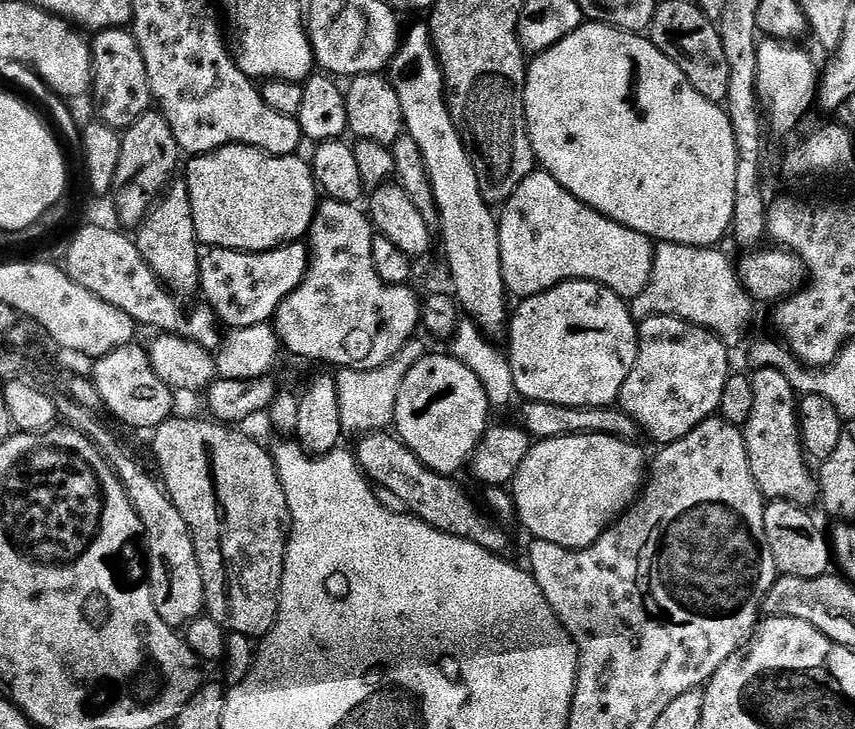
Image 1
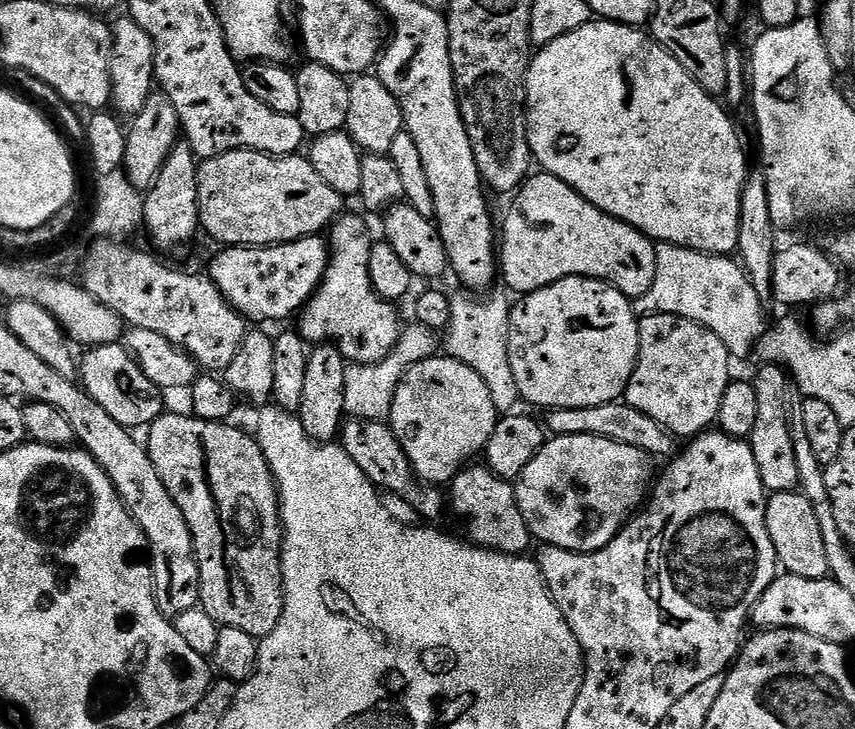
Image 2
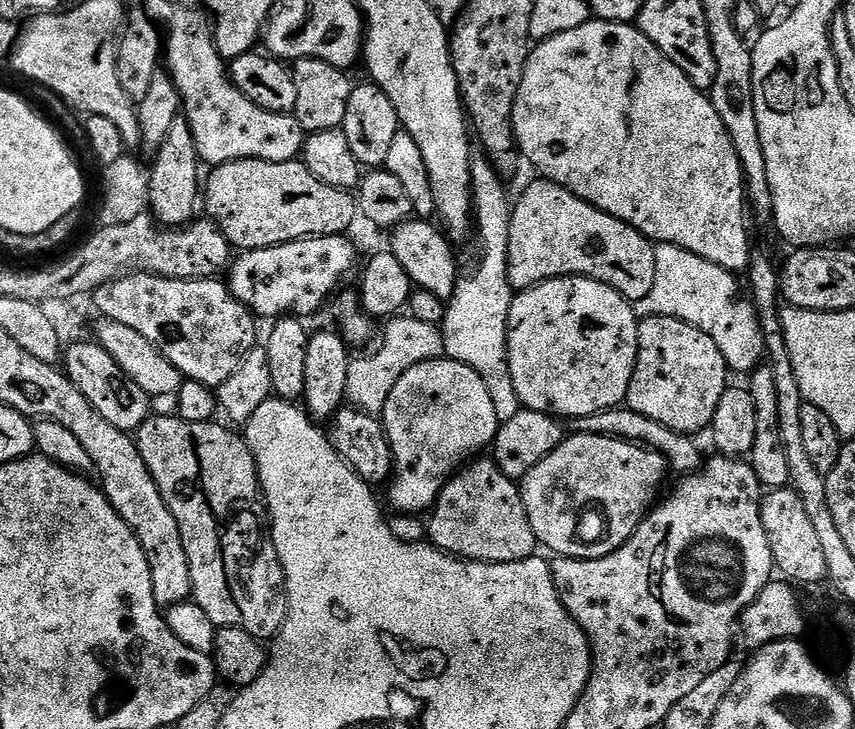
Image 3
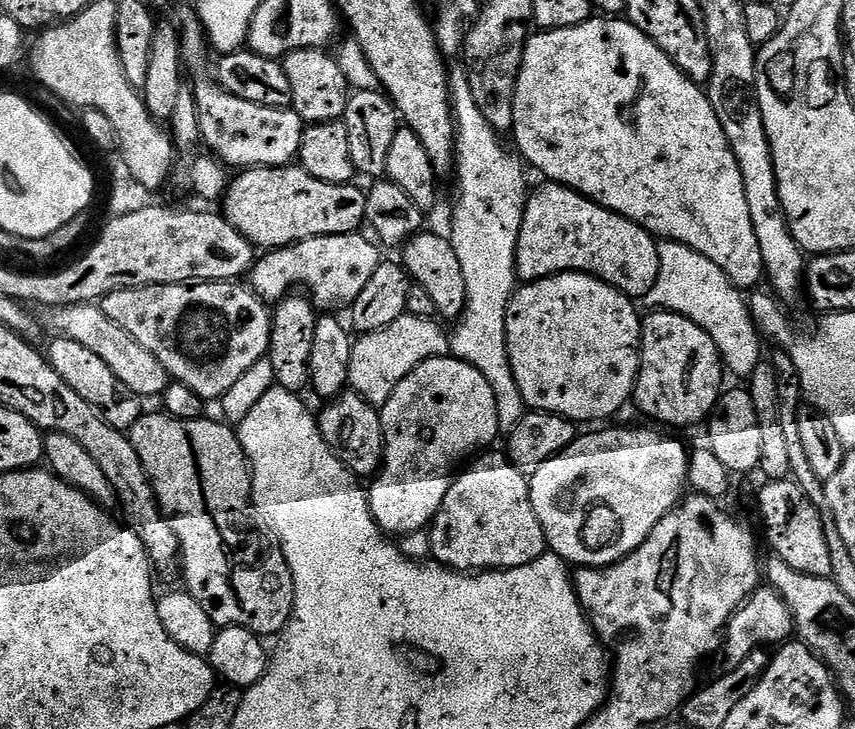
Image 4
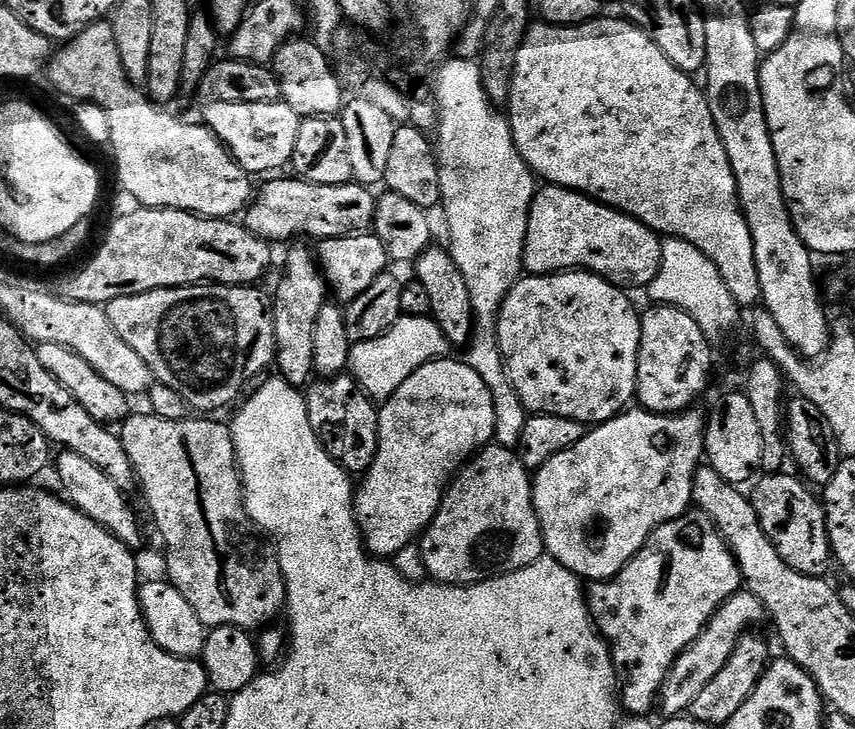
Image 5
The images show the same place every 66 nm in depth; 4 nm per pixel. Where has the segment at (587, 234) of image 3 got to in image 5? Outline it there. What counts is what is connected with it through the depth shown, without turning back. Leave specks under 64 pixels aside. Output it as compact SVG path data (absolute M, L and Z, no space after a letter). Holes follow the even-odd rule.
M544 186L537 191L530 206L526 226L526 246L524 247L524 272L534 276L551 276L569 270L587 270L597 273L606 280L625 289L647 289L660 269L662 262L662 240L659 235L634 217L616 208L607 208L599 200L583 196L581 192L571 192L568 188Z

